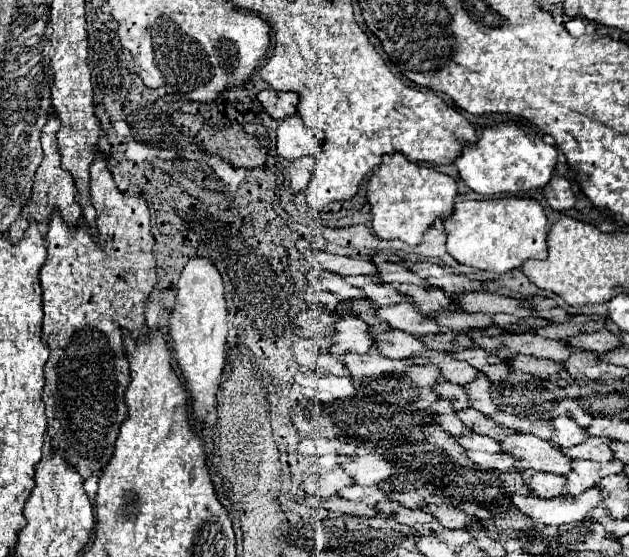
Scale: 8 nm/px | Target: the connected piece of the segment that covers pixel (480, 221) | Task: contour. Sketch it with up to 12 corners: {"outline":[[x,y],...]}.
{"outline":[[532,198],[458,200],[448,254],[504,274],[548,256]]}

